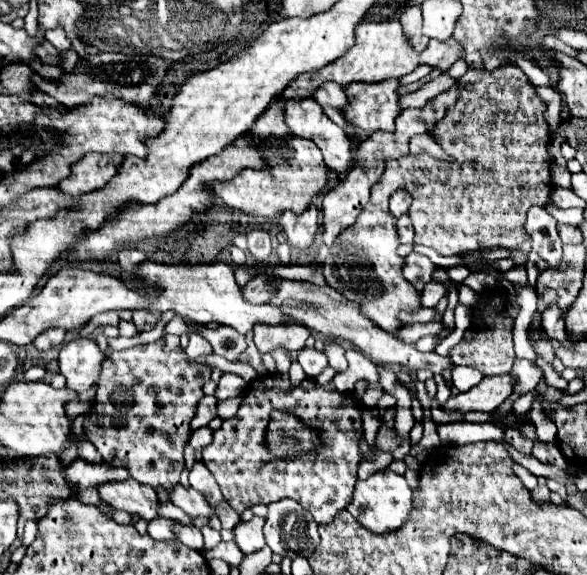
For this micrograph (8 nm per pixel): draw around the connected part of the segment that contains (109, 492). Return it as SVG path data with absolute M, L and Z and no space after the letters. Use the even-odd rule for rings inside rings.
M127 479L121 483L107 483L101 485L99 495L105 503L109 503L111 507L125 511L129 515L137 515L143 521L153 521L159 517L157 509L159 509L159 497L153 489Z

